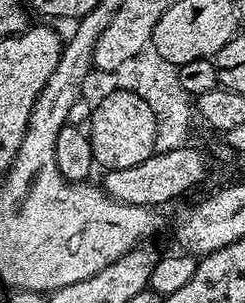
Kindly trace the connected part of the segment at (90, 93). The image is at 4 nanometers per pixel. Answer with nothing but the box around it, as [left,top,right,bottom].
[81,48,195,150]

